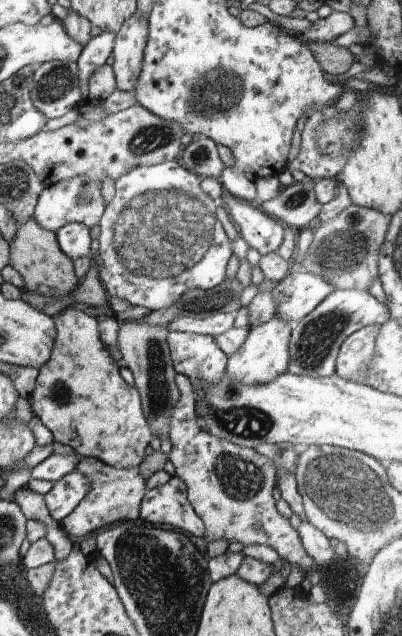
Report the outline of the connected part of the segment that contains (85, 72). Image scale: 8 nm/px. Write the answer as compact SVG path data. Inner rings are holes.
M104 31L100 35L92 37L81 50L76 64L78 65L78 80L82 99L88 97L88 83L95 70L105 65L107 57L111 55L115 38L116 34L113 32Z

